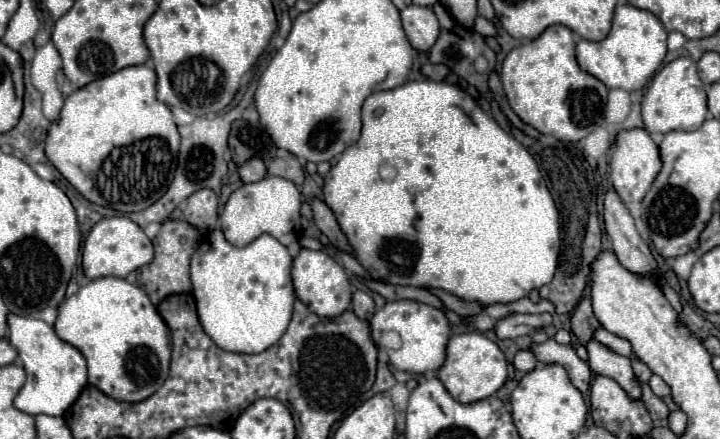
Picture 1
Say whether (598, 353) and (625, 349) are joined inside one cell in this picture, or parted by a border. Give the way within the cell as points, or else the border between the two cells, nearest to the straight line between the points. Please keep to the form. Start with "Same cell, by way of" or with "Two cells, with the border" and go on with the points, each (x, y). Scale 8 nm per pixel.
Two cells, with the border (600, 339), (603, 345), (612, 349), (615, 353), (630, 357)

